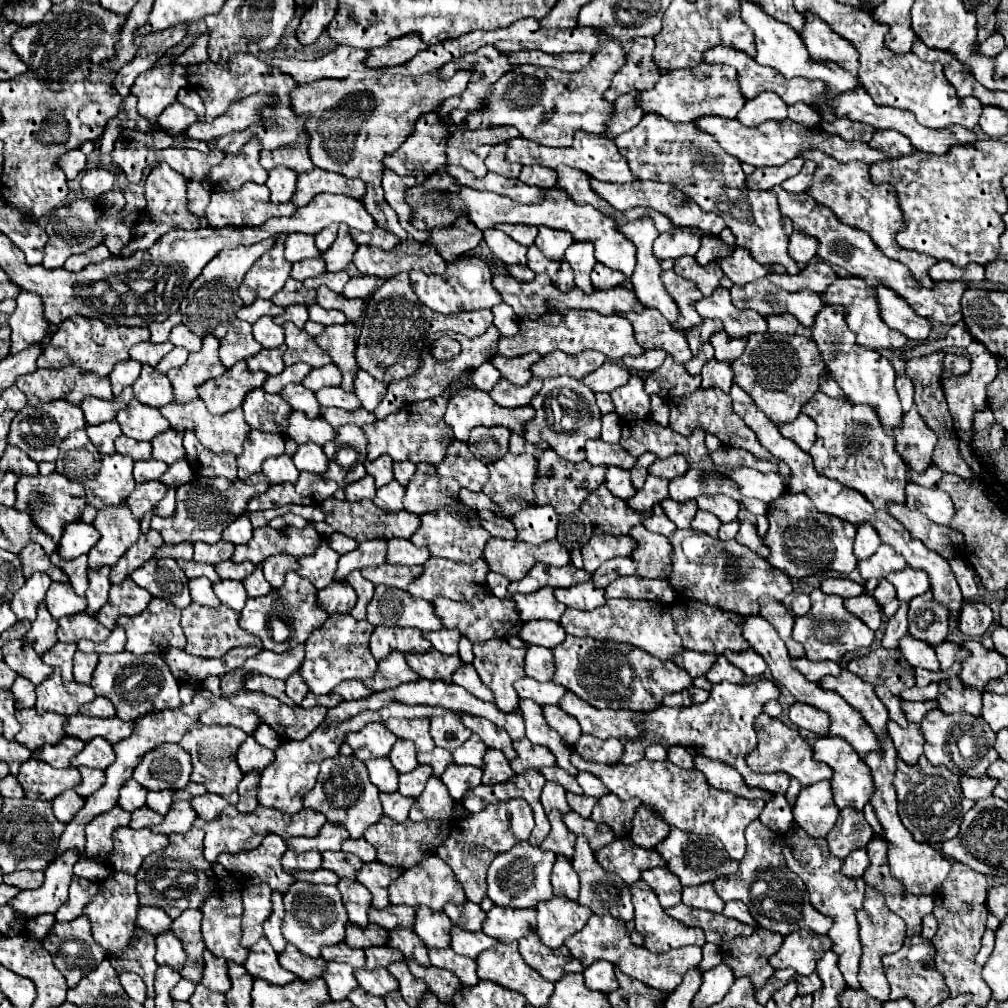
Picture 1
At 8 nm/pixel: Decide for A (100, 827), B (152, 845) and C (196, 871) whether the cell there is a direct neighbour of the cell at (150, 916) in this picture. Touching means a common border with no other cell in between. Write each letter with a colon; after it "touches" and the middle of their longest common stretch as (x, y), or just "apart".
A: apart
B: apart
C: touches (160, 908)

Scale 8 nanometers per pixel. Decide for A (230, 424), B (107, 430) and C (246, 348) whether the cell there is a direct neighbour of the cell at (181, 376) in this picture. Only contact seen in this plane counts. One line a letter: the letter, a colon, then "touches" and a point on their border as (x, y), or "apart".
A: touches (185, 403)
B: apart
C: touches (219, 356)

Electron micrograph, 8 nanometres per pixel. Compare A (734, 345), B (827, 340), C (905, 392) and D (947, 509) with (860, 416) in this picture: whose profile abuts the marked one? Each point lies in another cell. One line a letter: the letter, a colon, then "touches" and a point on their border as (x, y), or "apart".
A: apart
B: touches (875, 413)
C: apart
D: touches (905, 492)

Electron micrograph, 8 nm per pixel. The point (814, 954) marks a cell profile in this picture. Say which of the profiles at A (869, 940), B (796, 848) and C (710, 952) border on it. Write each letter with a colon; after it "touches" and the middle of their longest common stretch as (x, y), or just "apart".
A: apart
B: touches (831, 941)
C: apart

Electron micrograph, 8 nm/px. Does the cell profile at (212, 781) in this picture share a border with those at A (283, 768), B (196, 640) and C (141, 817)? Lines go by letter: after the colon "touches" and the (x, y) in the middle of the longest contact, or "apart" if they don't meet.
A: apart
B: apart
C: apart

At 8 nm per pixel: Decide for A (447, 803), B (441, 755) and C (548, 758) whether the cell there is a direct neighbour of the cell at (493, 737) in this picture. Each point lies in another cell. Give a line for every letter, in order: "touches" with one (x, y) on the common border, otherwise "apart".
A: apart
B: apart
C: touches (515, 751)

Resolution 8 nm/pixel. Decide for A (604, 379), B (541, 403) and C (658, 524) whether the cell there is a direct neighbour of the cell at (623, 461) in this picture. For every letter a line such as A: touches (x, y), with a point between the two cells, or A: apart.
A: apart
B: touches (586, 445)
C: apart

